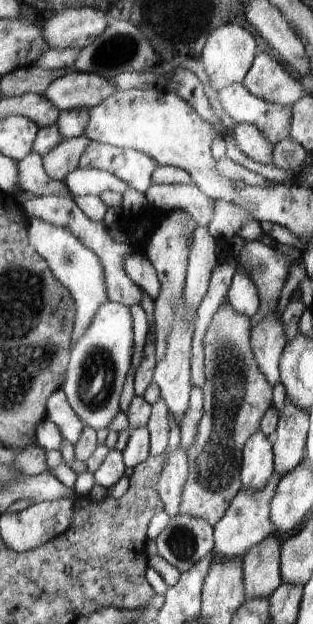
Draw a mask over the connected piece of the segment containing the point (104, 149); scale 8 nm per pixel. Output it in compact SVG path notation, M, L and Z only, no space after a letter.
M90 141L79 158L78 168L105 170L127 182L134 190L145 193L151 186L150 176L159 164L153 156L139 150Z

